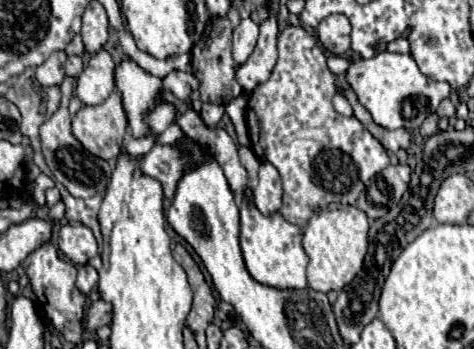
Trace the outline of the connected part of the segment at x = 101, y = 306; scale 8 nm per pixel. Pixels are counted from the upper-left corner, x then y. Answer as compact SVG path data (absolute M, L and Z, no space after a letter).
M97 300L97 302L91 302L91 306L87 308L85 312L85 320L83 320L83 328L89 330L89 332L95 332L99 326L105 326L105 324L111 324L111 304L103 302L103 300Z

